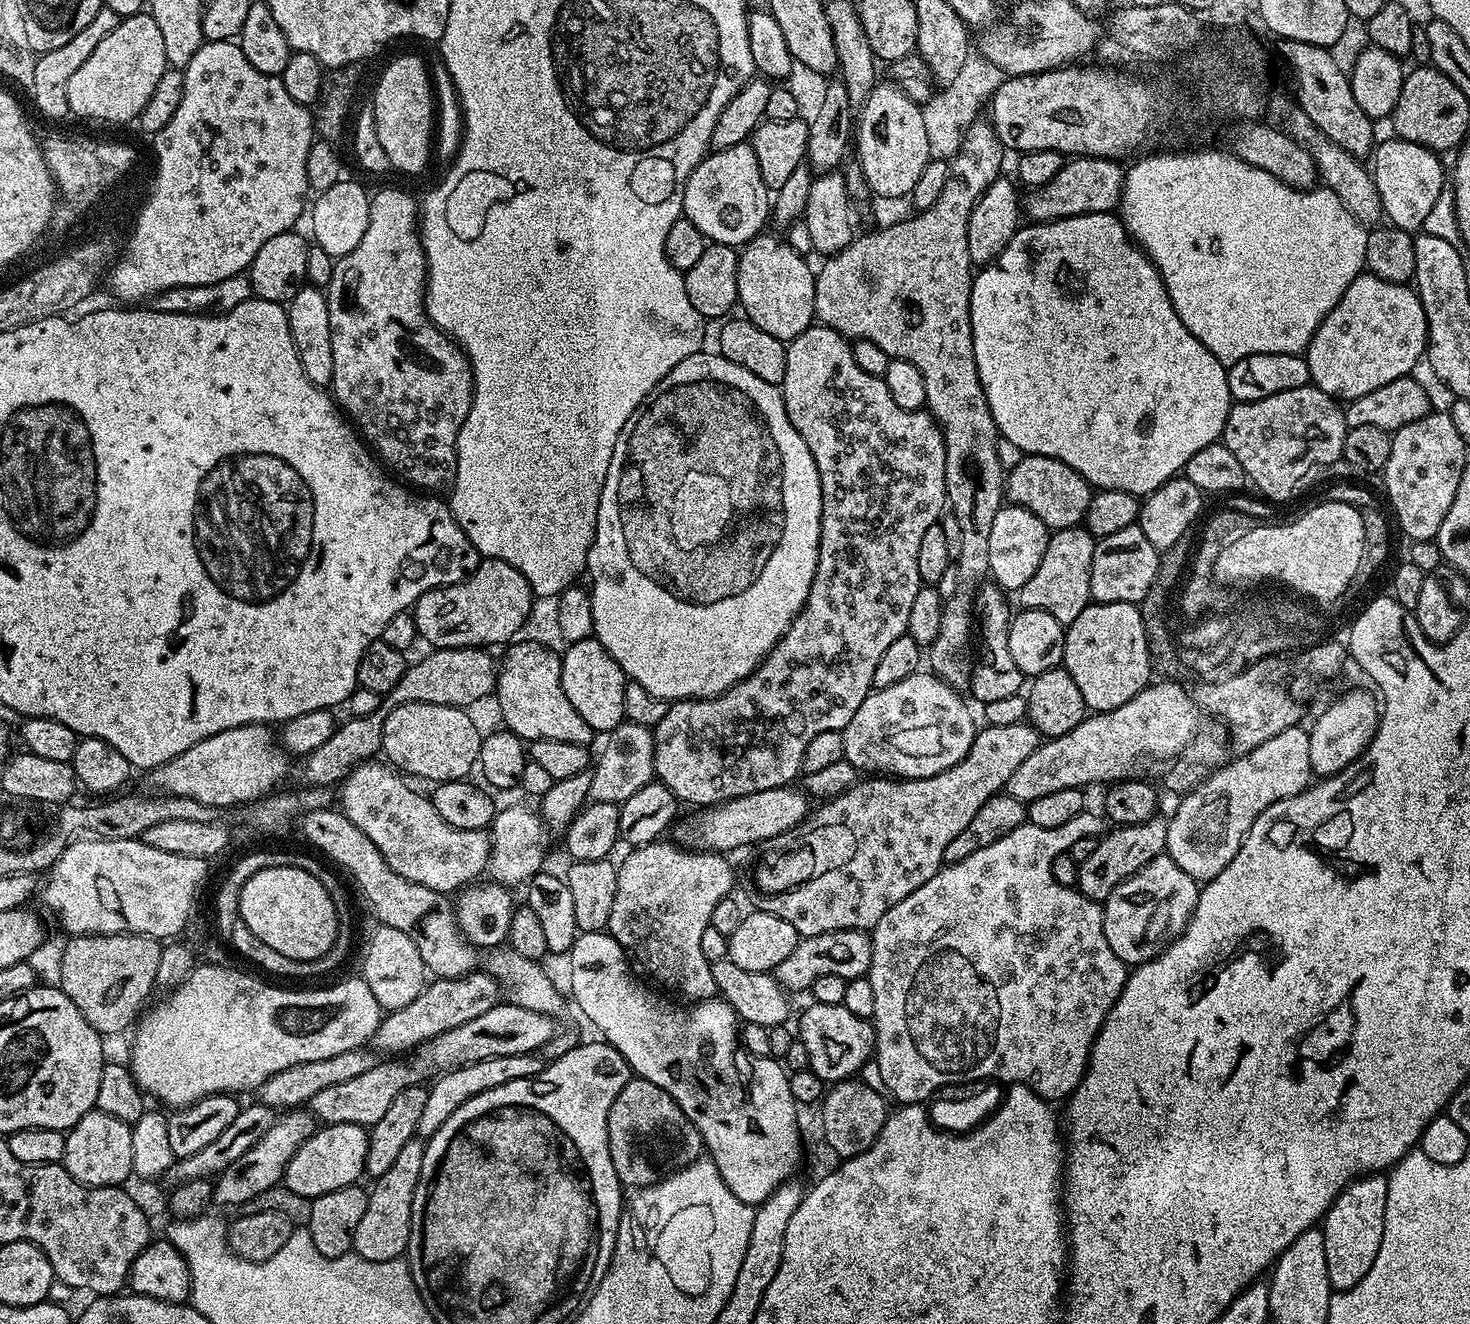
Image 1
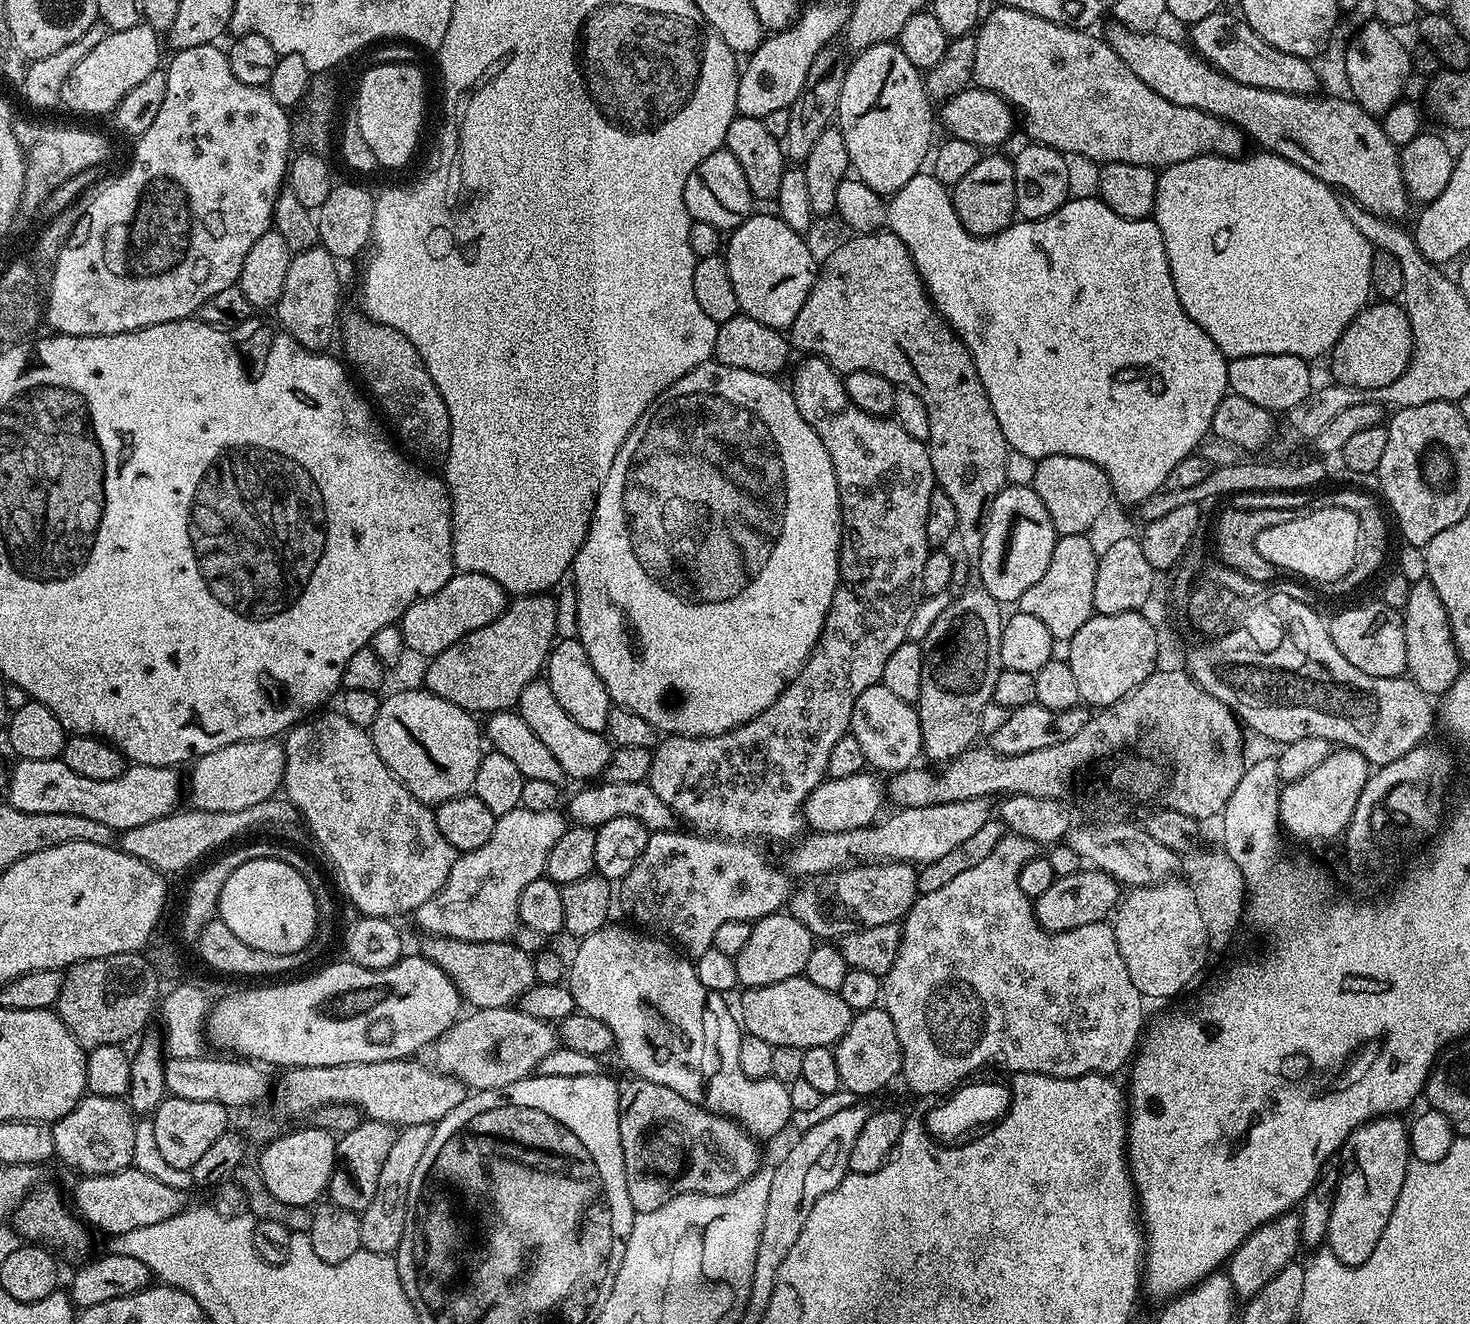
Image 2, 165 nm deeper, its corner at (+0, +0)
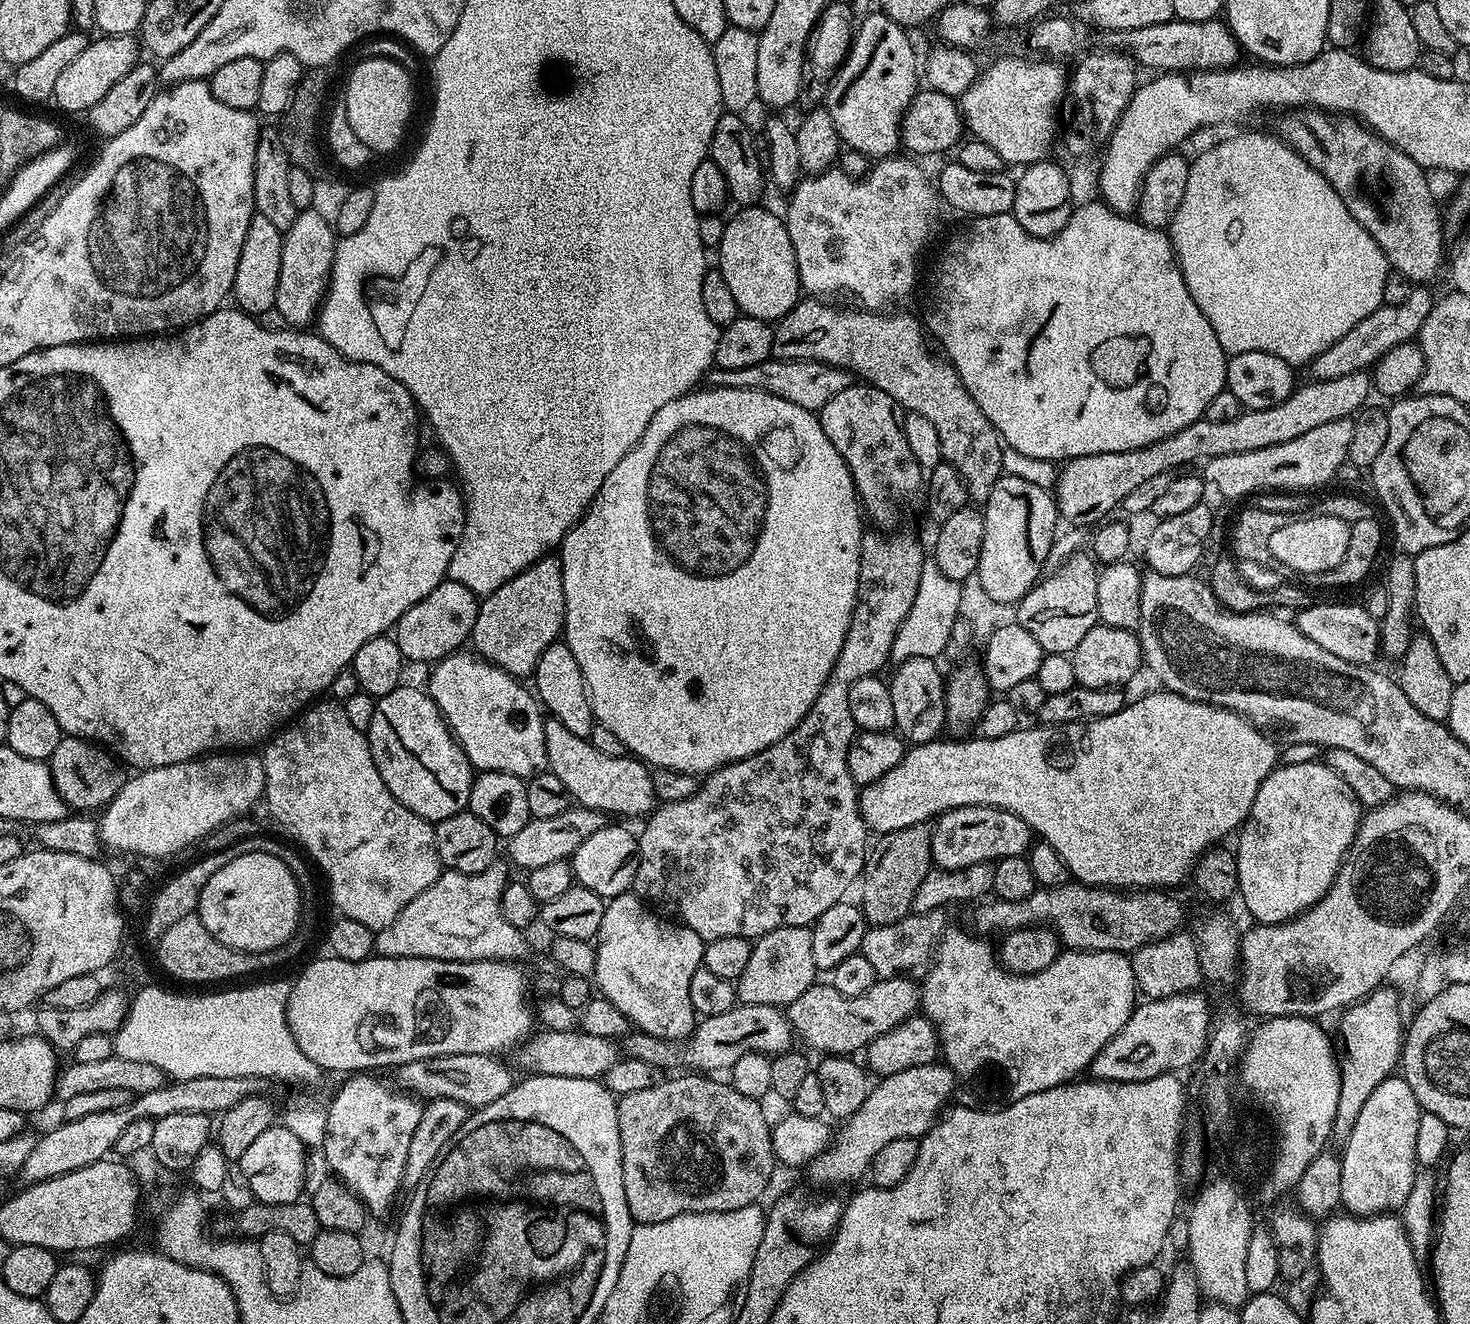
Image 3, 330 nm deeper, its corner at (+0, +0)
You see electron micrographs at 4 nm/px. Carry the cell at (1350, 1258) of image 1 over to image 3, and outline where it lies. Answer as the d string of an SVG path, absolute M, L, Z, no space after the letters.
M1391 1074L1370 1094L1349 1140L1342 1145L1340 1202L1345 1213L1382 1216L1403 1209L1418 1175L1414 1141L1421 1111L1414 1090L1410 1090L1403 1075Z

